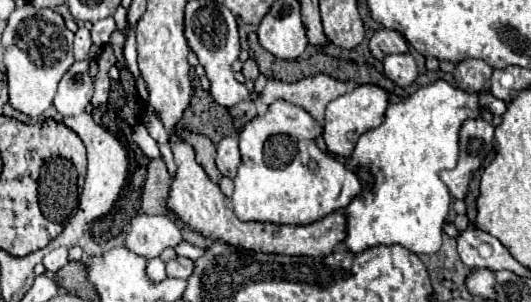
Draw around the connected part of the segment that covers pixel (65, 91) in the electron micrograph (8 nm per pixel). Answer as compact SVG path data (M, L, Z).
M86 57L82 61L76 61L70 71L62 77L62 83L58 83L58 93L54 97L54 107L60 115L80 115L86 105L92 99L94 93L94 81L90 77L90 61L92 57Z

